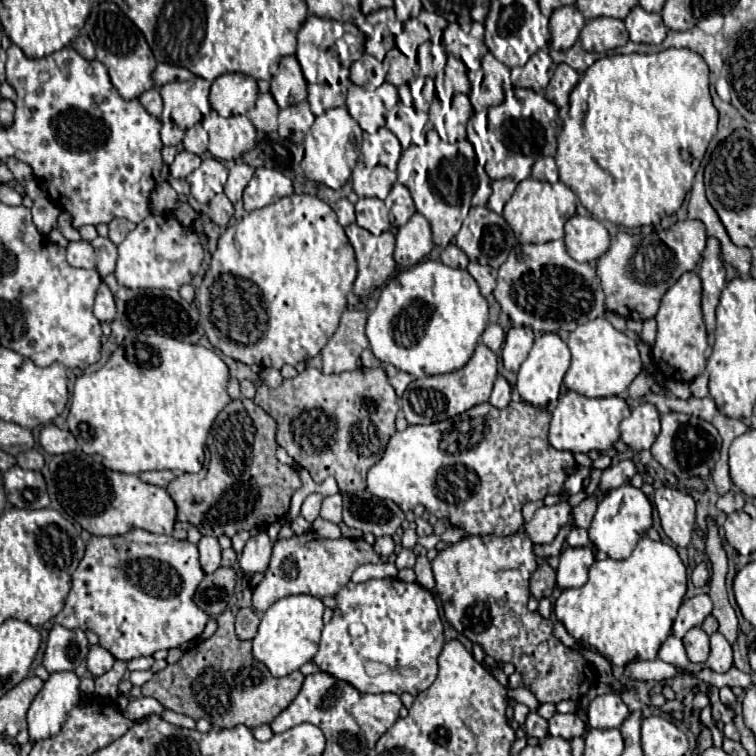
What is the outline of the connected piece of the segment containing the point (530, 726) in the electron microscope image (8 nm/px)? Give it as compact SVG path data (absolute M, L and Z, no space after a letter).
M531 712L531 714L527 716L527 722L525 722L525 734L527 734L529 738L539 738L539 740L543 740L543 738L547 736L547 720L541 718L539 714Z

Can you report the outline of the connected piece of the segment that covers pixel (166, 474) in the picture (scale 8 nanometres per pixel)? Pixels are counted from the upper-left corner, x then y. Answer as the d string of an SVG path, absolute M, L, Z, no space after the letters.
M161 470L161 472L143 472L139 474L139 478L147 484L155 484L161 488L167 488L167 484L175 478L175 474L171 470Z

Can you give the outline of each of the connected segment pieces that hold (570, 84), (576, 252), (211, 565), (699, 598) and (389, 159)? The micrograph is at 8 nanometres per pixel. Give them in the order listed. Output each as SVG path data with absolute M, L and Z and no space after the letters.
M559 64L555 74L551 76L549 86L545 88L545 98L551 100L557 108L565 106L569 102L569 94L575 88L577 80L579 80L579 74L571 66Z
M575 214L565 224L565 246L577 262L593 262L609 248L609 234L601 220Z
M203 536L199 542L199 554L201 554L201 566L205 574L211 574L221 566L221 546L217 538Z
M697 594L697 596L685 600L673 622L671 634L675 638L683 638L691 628L701 626L701 622L711 614L711 610L713 610L713 604L711 604L709 594Z
M381 127L377 133L364 133L359 160L367 167L384 165L395 171L402 154L402 146L397 137L386 127Z

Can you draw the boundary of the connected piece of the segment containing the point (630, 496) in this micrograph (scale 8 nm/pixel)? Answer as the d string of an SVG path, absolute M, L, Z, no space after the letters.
M623 484L621 488L611 490L605 498L599 500L597 512L593 516L593 522L589 526L589 540L593 546L607 554L613 560L625 560L631 556L635 544L647 534L647 530L653 526L653 508L643 490L633 488L631 484Z

